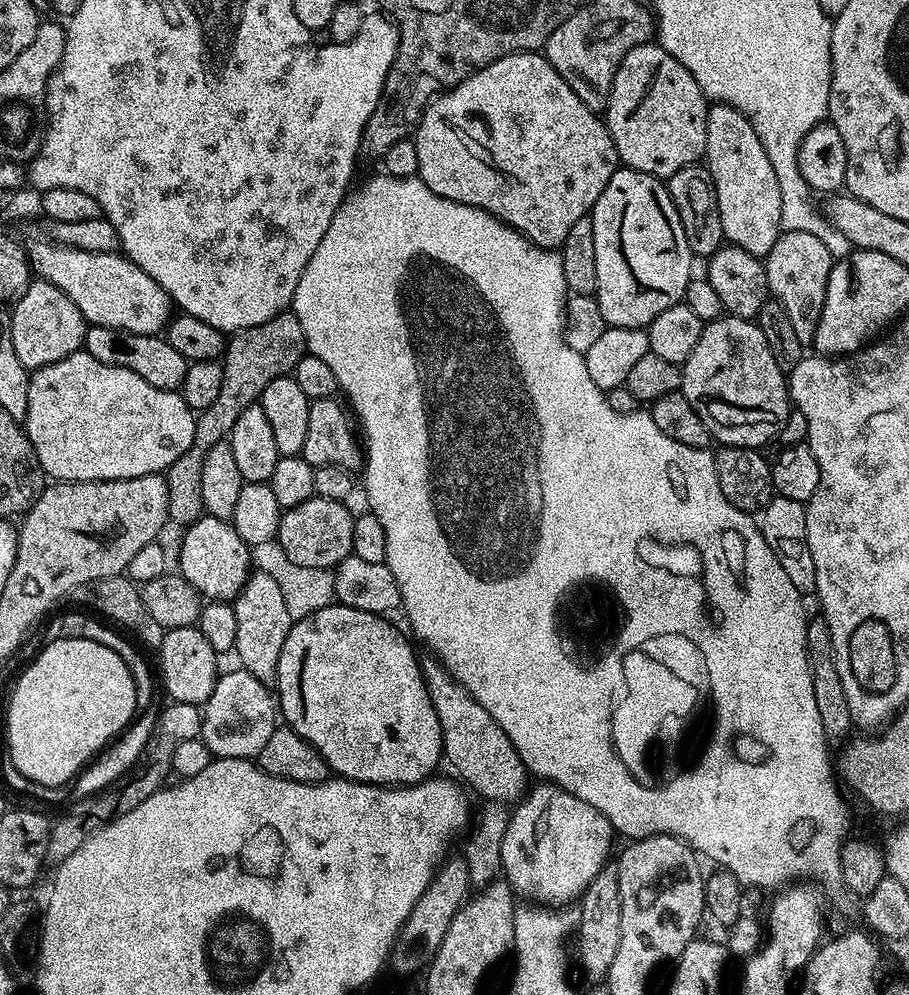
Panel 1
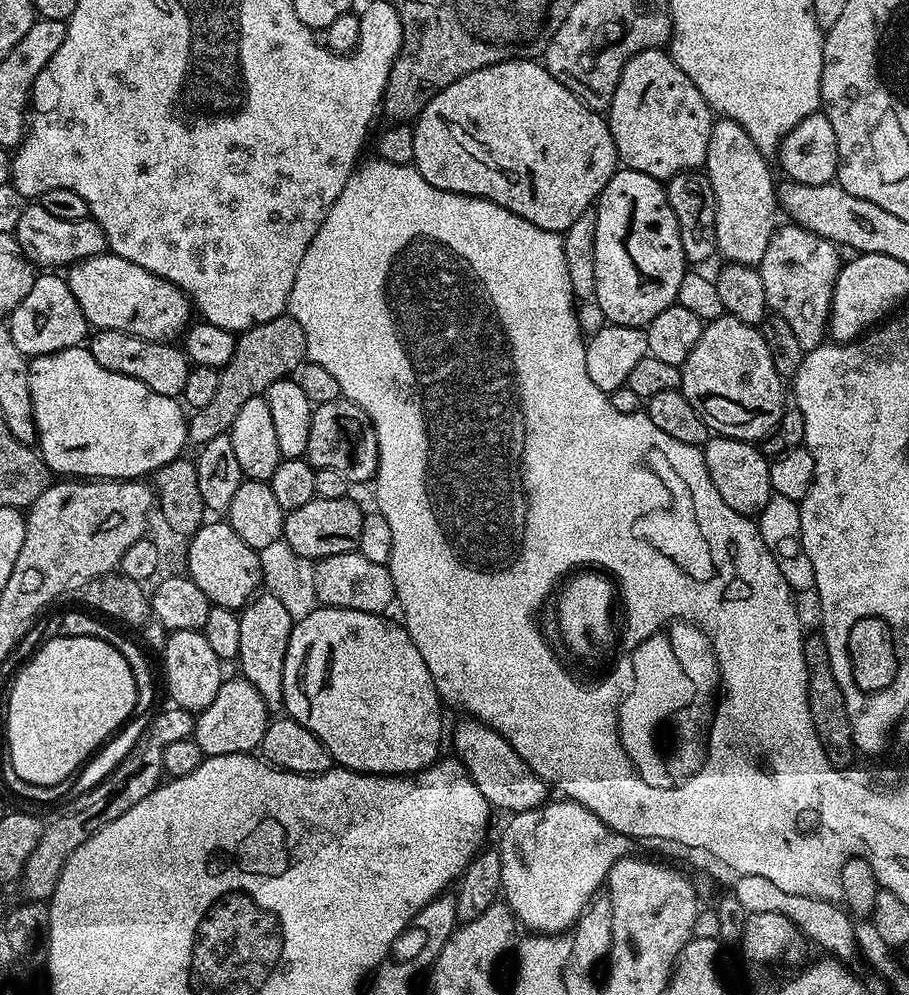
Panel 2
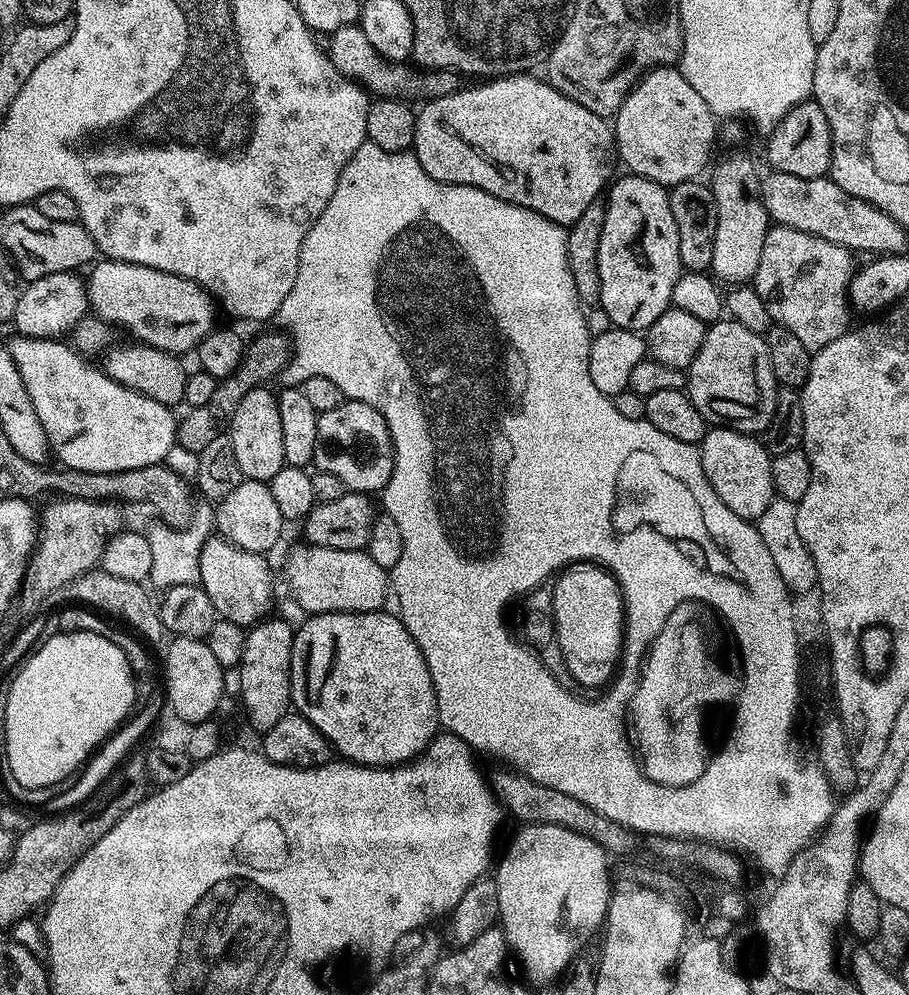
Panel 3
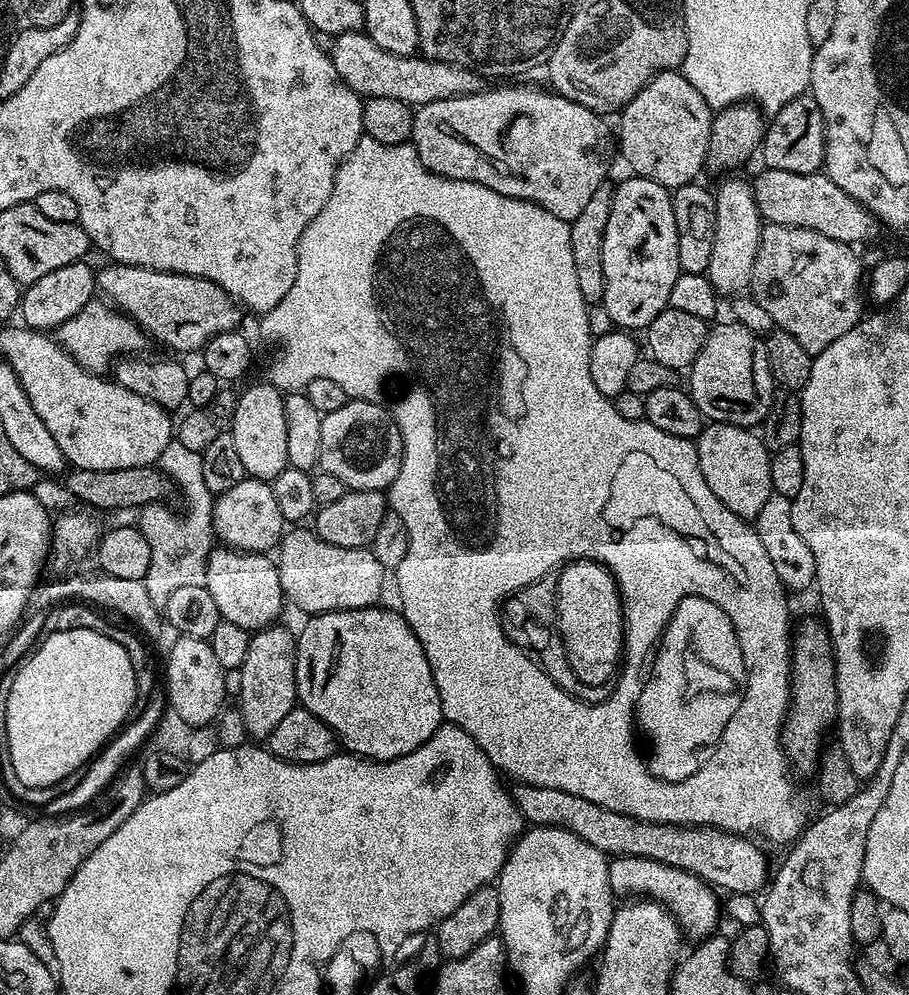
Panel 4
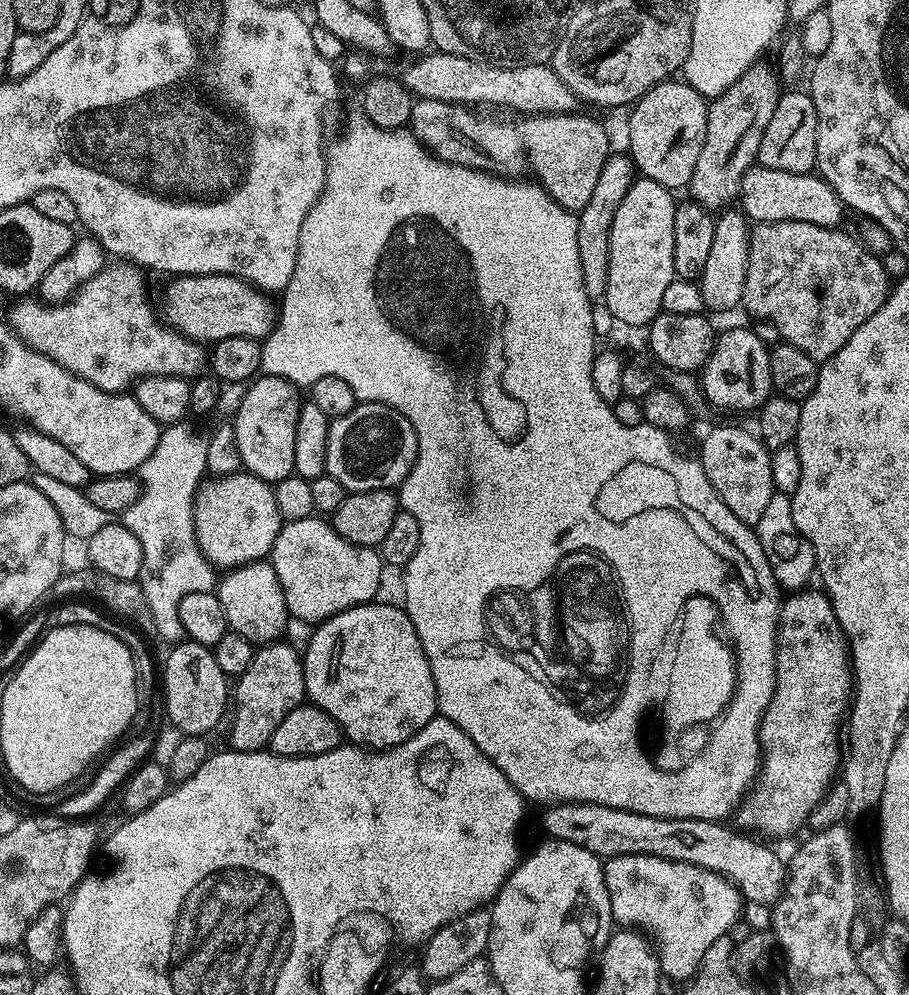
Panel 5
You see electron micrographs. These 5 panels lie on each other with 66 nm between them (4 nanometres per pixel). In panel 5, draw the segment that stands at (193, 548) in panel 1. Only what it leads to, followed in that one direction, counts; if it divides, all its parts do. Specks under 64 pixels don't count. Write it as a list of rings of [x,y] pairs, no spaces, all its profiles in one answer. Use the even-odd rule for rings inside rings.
[[[271,563],[242,564],[238,568],[225,571],[219,577],[215,593],[222,602],[229,629],[242,634],[242,638],[250,643],[257,646],[270,644],[285,635],[289,620],[288,607],[282,594],[282,586],[278,582],[278,574],[272,569]]]

